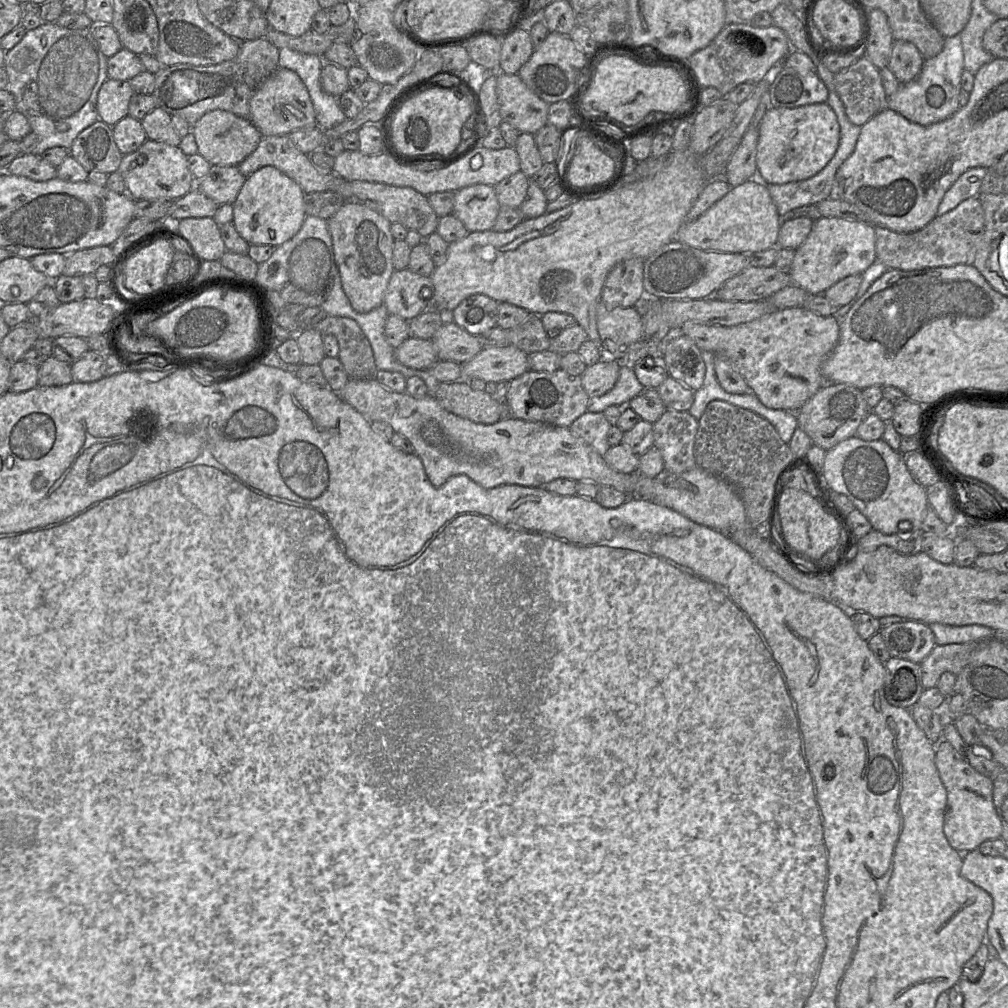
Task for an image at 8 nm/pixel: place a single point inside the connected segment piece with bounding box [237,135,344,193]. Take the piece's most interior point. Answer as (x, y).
(278, 151)

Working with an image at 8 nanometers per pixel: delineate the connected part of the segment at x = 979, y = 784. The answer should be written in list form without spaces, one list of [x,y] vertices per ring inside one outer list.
[[[941,739],[935,744],[935,763],[942,783],[947,791],[947,804],[944,820],[944,833],[949,844],[960,853],[978,849],[980,844],[1002,835],[1002,823],[996,812],[993,801],[993,780],[974,769],[964,752],[958,752],[950,742]]]

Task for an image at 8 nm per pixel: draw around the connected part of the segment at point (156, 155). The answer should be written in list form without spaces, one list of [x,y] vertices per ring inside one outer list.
[[[155,140],[146,141],[134,152],[122,155],[117,170],[126,184],[126,193],[134,200],[176,200],[195,187],[187,155],[178,146]]]

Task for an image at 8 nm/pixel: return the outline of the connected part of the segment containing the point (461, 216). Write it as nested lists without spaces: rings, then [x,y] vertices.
[[[475,184],[454,192],[453,215],[471,232],[492,230],[501,209],[493,186]]]

